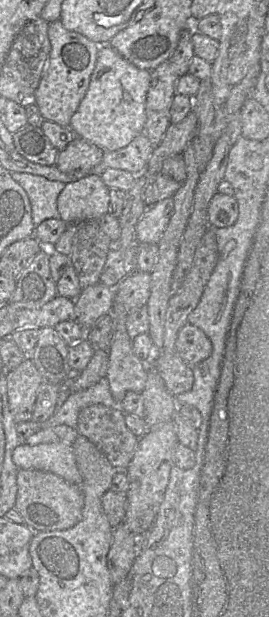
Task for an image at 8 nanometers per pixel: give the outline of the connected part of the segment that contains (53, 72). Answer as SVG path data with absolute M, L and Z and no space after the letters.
M60 19L49 23L48 37L51 51L35 92L36 105L45 120L69 126L88 89L100 45L78 32L67 30Z

